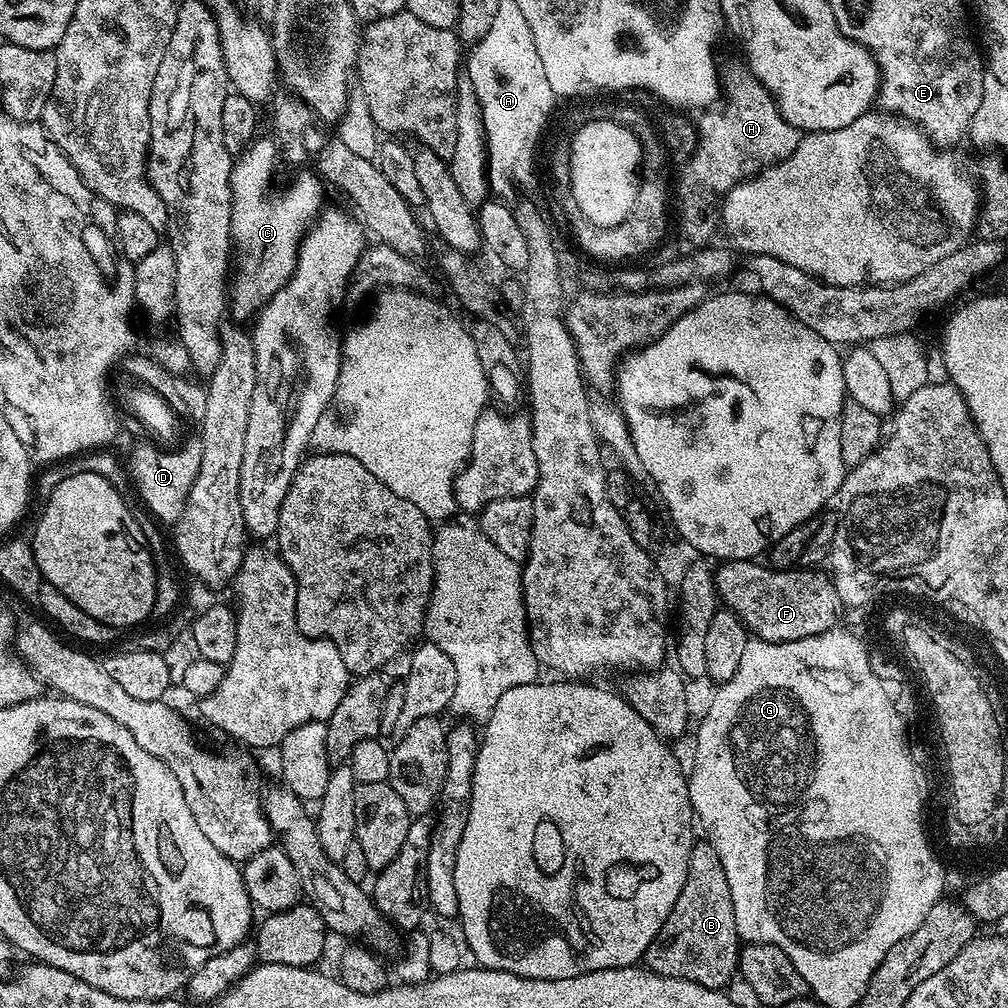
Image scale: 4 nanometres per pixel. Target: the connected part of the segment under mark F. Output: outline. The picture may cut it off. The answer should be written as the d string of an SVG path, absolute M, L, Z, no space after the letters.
M755 559L725 560L715 569L719 603L740 617L744 627L757 640L781 644L820 636L837 627L836 611L842 608L836 585L820 570L773 570Z

